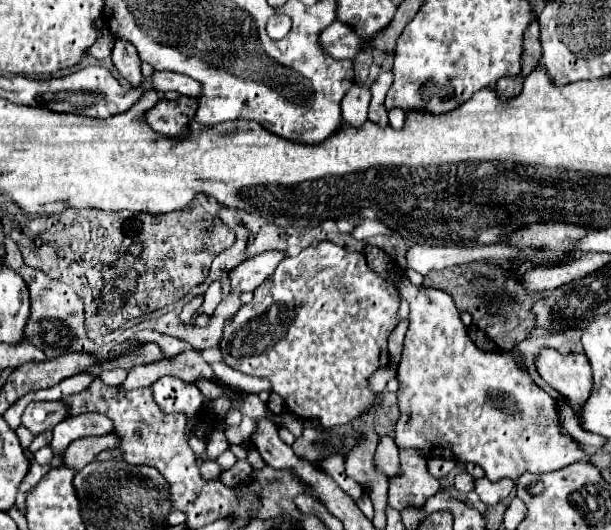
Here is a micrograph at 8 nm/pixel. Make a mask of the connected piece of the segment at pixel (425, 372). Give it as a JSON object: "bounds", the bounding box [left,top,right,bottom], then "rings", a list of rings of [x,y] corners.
{"bounds":[387,267,591,481],"rings":[[[397,267],[387,275],[411,307],[405,349],[397,367],[401,417],[395,427],[395,443],[399,447],[415,447],[425,457],[455,457],[459,461],[477,463],[489,481],[517,481],[523,473],[549,473],[577,461],[591,461],[591,455],[583,453],[581,445],[563,429],[555,399],[539,389],[531,377],[517,367],[509,353],[485,353],[475,347],[451,295],[433,287],[413,285],[405,273],[397,271]]]}

